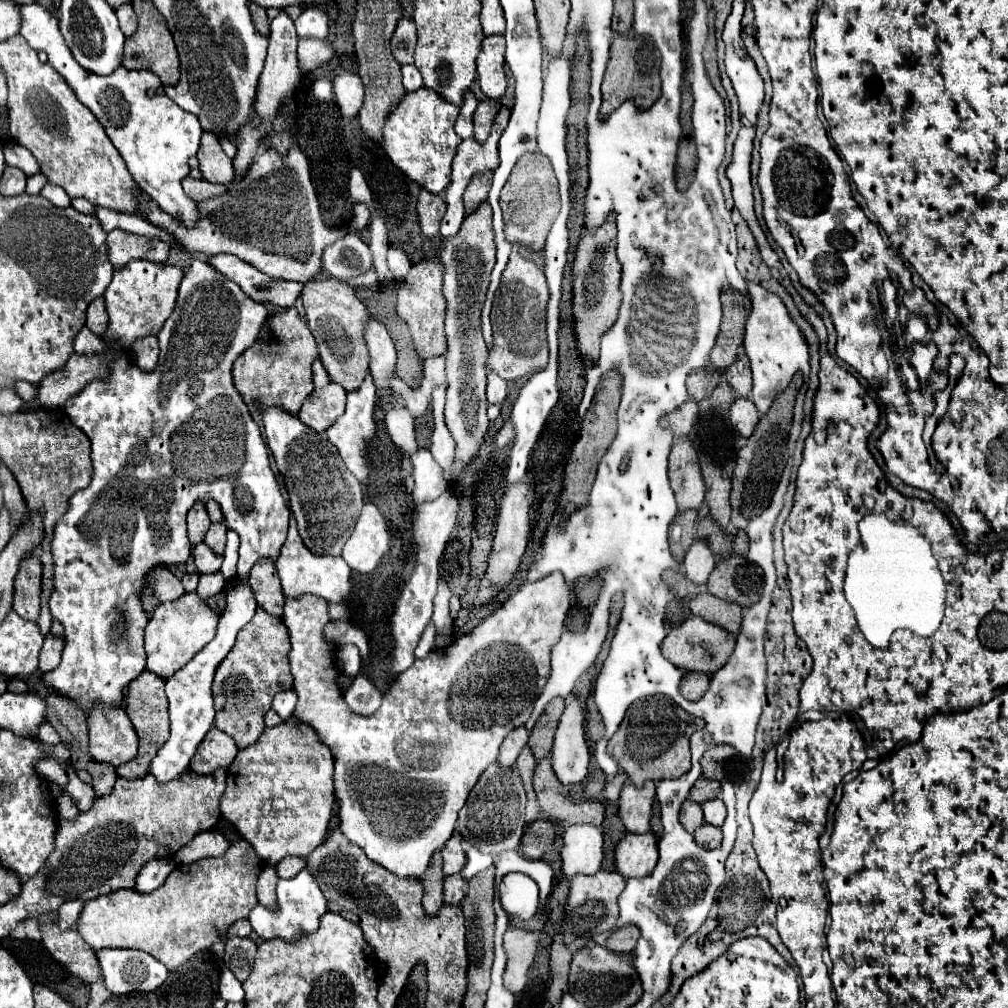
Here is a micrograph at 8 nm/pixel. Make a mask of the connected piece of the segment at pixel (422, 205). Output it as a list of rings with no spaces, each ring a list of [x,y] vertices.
[[[422,189],[418,199],[418,219],[420,219],[420,229],[426,237],[438,235],[444,213],[446,213],[444,199],[440,195],[432,195],[426,189]]]

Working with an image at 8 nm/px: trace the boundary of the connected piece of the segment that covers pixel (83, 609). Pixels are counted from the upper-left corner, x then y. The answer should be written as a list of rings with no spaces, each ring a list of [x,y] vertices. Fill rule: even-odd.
[[[194,259],[184,273],[178,289],[178,301],[174,313],[160,329],[160,361],[150,373],[136,367],[130,353],[120,357],[110,371],[110,381],[92,381],[66,401],[64,411],[70,421],[80,427],[90,441],[94,441],[92,457],[92,481],[88,487],[78,489],[70,501],[68,511],[58,519],[54,527],[54,537],[50,541],[52,561],[54,561],[54,589],[48,599],[48,609],[52,619],[60,621],[64,627],[64,651],[62,661],[56,669],[42,673],[42,685],[60,697],[72,699],[84,713],[88,713],[94,703],[120,705],[124,697],[124,687],[136,679],[146,667],[144,651],[144,627],[148,617],[140,605],[140,595],[144,587],[144,577],[150,567],[168,563],[186,563],[192,545],[186,537],[186,513],[196,501],[214,499],[222,507],[224,523],[212,523],[204,543],[218,555],[226,547],[226,531],[232,529],[240,535],[240,561],[236,579],[228,581],[226,609],[220,615],[220,623],[214,639],[196,656],[190,659],[180,671],[166,679],[166,695],[169,703],[170,739],[162,745],[150,764],[150,773],[160,783],[168,783],[180,777],[196,753],[200,741],[214,725],[214,699],[212,699],[212,679],[220,663],[230,653],[236,641],[236,633],[252,619],[256,611],[254,593],[246,585],[252,565],[258,559],[276,559],[278,577],[282,581],[282,591],[286,597],[302,597],[306,593],[318,595],[322,599],[344,601],[350,593],[350,569],[358,573],[372,573],[382,559],[382,549],[388,547],[386,521],[374,503],[366,503],[362,515],[344,545],[342,557],[318,557],[310,553],[298,535],[294,517],[290,519],[290,509],[282,499],[276,477],[270,469],[268,449],[262,441],[260,429],[254,423],[246,403],[232,383],[232,365],[238,355],[250,347],[256,337],[260,323],[268,317],[262,303],[252,301],[234,281],[226,279],[220,271],[210,267],[206,261]]]

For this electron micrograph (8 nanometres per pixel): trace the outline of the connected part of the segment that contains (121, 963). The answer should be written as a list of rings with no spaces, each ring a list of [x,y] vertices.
[[[98,949],[106,989],[114,995],[130,991],[154,991],[166,981],[166,967],[152,955],[134,949]]]

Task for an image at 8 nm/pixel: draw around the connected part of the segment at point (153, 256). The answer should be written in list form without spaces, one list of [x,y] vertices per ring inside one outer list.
[[[122,229],[108,233],[108,257],[114,269],[126,265],[130,259],[148,259],[148,261],[166,261],[170,245],[156,237],[142,237]]]

